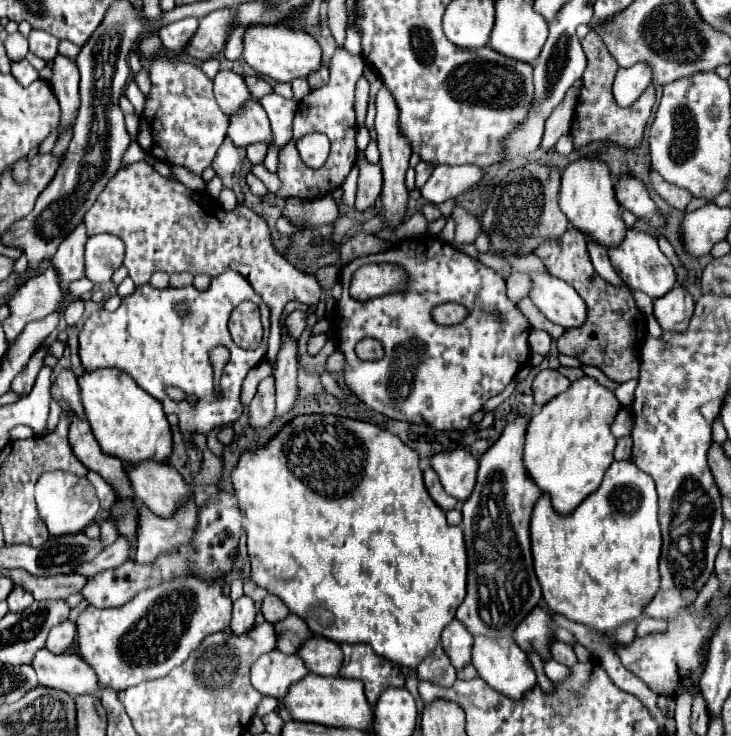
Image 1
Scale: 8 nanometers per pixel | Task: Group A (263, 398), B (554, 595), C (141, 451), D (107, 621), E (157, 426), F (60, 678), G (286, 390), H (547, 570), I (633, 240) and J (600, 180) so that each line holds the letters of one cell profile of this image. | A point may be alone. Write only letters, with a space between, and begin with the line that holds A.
A
B H
C E
D
F
G
I
J

